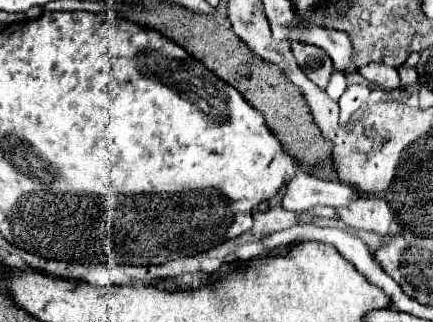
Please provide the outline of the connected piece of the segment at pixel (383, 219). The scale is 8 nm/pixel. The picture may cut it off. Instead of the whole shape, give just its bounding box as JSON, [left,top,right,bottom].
[336,197,394,235]

